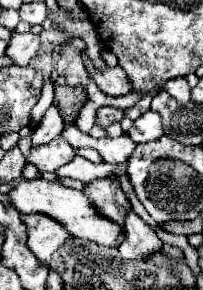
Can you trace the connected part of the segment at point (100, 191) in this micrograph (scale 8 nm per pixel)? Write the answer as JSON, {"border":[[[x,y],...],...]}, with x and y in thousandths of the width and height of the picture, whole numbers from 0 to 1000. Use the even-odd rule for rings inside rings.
{"border":[[[527,607],[419,634],[409,669],[458,697],[478,731],[586,779],[616,772],[616,745],[645,724],[645,697],[626,669],[596,655],[576,607]]]}

